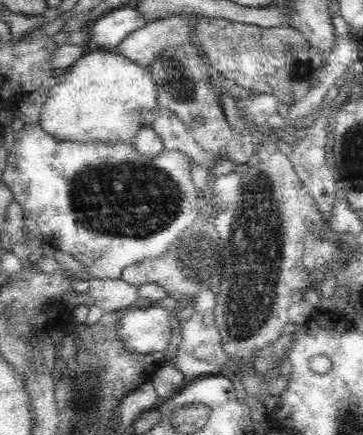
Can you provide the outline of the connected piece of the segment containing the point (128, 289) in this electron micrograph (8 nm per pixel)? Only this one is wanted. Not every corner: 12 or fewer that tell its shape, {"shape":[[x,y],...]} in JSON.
{"shape":[[89,279],[88,295],[106,313],[135,307],[138,287]]}

